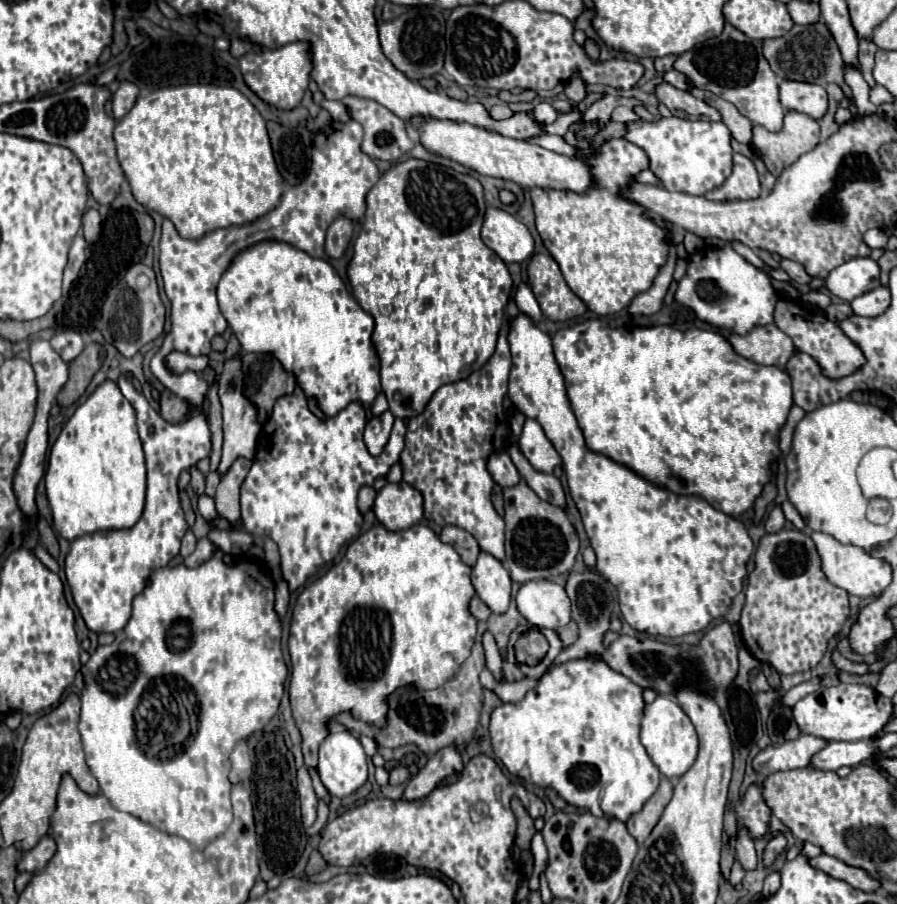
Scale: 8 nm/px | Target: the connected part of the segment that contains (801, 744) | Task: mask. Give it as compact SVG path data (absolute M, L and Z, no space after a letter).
M800 735L794 741L786 741L782 745L772 745L760 751L752 765L758 773L758 777L766 777L768 773L774 771L788 771L788 769L798 769L798 767L810 767L812 757L824 749L828 741L822 737L812 737L812 735Z

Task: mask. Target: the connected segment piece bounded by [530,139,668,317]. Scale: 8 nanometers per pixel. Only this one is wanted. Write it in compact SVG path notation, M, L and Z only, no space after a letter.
M610 139L602 147L598 147L598 157L588 159L588 163L592 167L592 175L598 181L588 195L576 195L572 191L544 191L536 187L530 191L530 197L536 213L536 229L544 241L544 247L560 265L568 287L586 303L590 311L602 317L622 311L632 303L636 295L652 287L660 267L666 265L668 241L664 231L644 217L644 207L630 203L628 199L618 195L624 183L632 181L638 171L648 169L648 157L640 147L632 145L626 139Z

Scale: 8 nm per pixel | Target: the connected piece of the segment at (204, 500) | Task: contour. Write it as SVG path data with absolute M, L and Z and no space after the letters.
M206 495L200 497L200 501L198 501L198 511L200 511L200 515L202 515L208 523L212 523L212 521L218 517L216 507L214 507L214 499L210 499L210 497L206 497Z

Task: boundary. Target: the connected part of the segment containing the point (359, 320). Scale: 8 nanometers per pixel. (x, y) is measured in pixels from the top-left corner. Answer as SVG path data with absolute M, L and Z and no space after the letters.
M262 241L234 257L218 283L218 303L228 327L234 331L244 353L272 353L280 357L280 365L296 377L306 399L316 399L326 417L334 417L352 401L370 409L380 389L380 359L372 345L372 315L360 309L358 301L348 293L344 281L326 259L310 257L308 253L280 241Z

